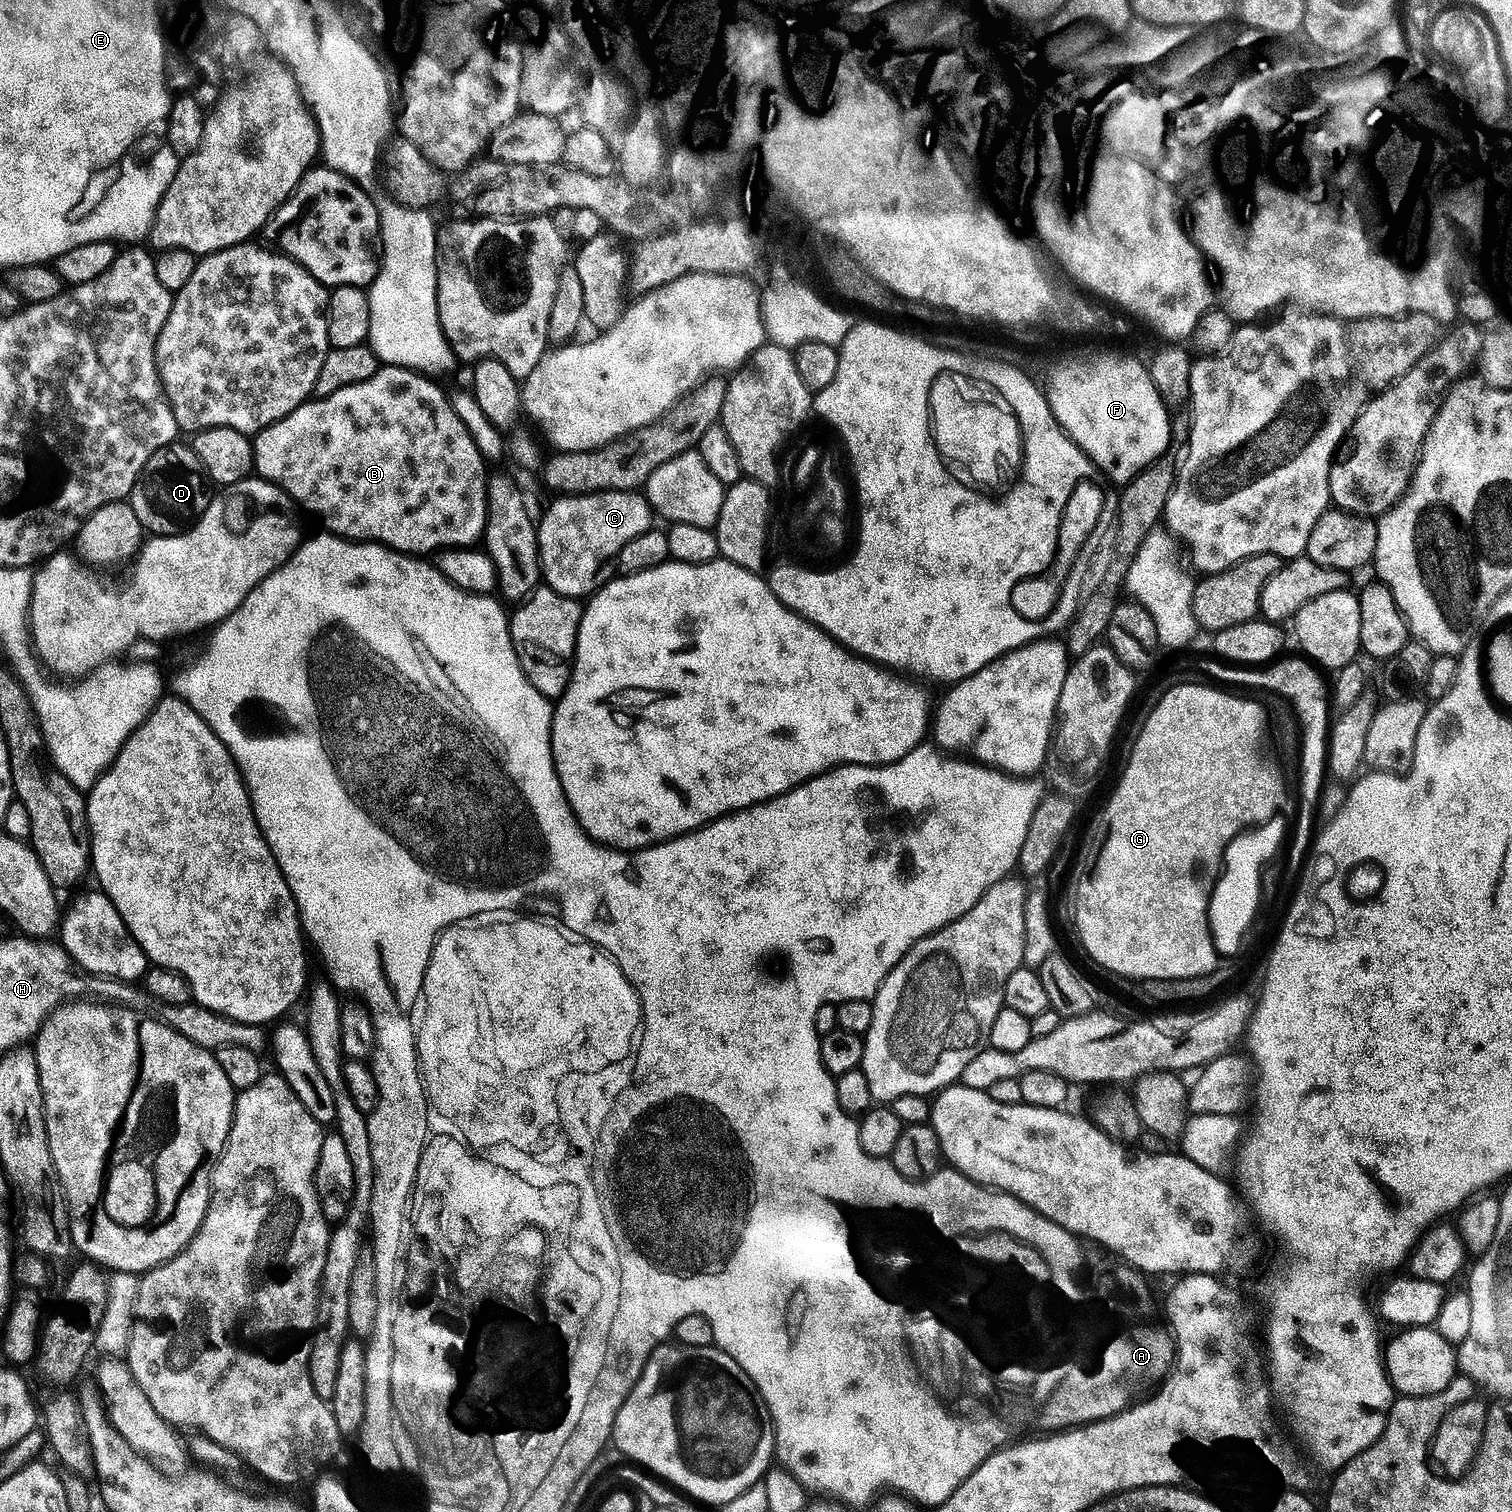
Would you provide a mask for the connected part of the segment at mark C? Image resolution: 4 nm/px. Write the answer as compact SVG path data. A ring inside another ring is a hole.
M609 490L606 492L589 492L587 494L564 494L552 504L552 509L542 516L542 532L548 535L550 543L556 547L556 560L560 568L568 576L547 577L549 589L568 590L572 580L576 584L588 584L600 571L604 564L617 559L634 538L646 534L654 527L652 520L653 505L647 495L640 496L633 490Z

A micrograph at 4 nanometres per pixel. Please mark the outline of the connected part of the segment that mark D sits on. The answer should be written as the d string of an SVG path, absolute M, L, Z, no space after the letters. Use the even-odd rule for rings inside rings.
M177 442L158 449L154 458L150 458L150 462L144 467L144 473L131 494L130 503L132 509L136 511L136 517L147 531L149 528L156 536L178 536L182 532L187 532L197 520L207 514L208 507L214 499L212 491L214 491L212 478L208 475L208 468L201 462L195 447L188 445L187 448L183 442Z

